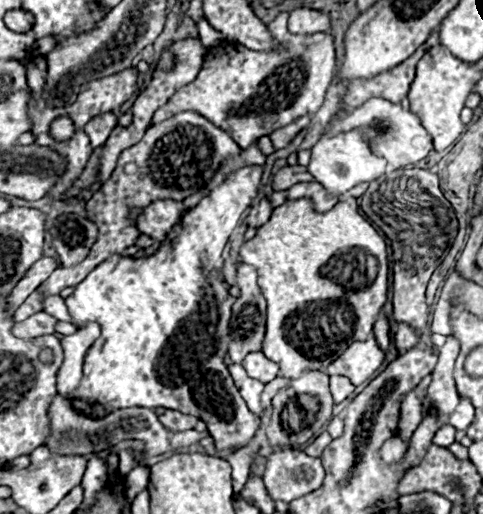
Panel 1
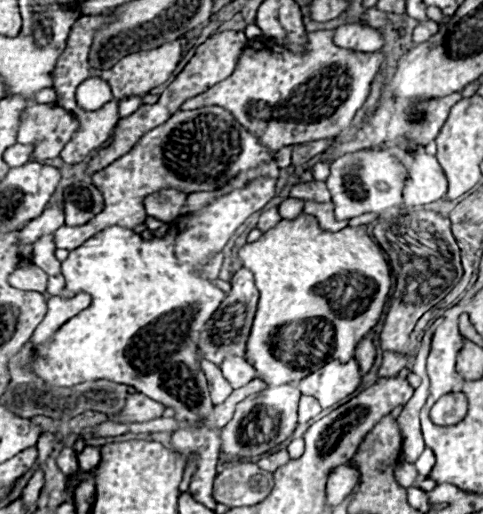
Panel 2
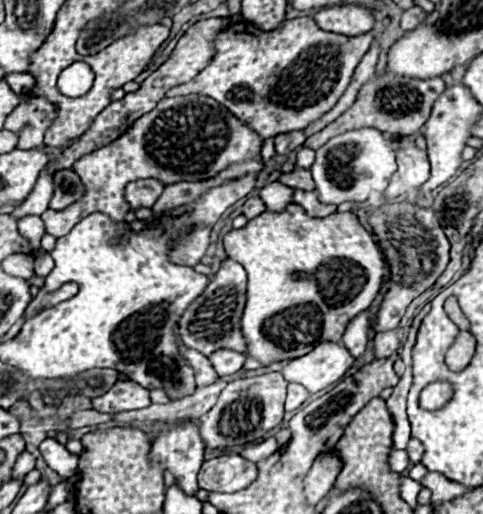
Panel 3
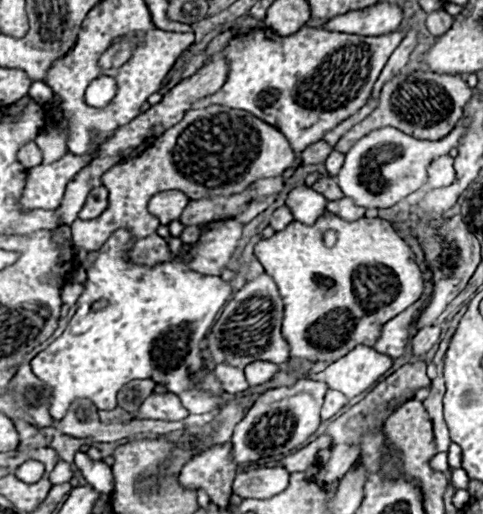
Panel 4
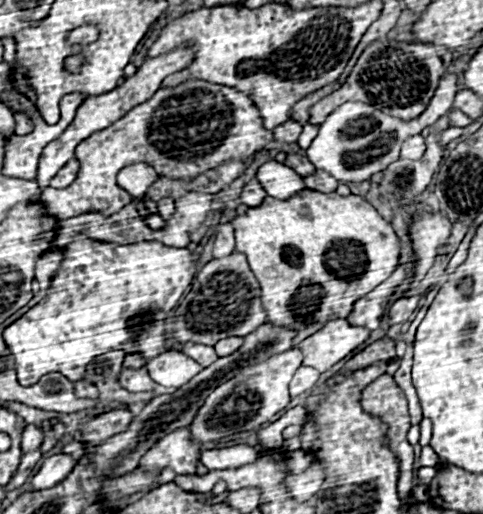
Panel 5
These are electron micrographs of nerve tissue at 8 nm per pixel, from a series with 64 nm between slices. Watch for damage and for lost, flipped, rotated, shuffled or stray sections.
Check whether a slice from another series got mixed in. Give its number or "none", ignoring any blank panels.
none

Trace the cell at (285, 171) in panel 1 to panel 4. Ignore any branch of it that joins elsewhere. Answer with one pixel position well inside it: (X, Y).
(328, 187)

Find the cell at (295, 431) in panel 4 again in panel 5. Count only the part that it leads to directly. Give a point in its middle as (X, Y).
(257, 395)

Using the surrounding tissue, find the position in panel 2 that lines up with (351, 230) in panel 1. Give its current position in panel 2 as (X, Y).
(354, 254)

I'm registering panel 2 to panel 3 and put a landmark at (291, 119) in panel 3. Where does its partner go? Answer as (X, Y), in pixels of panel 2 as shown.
(305, 133)

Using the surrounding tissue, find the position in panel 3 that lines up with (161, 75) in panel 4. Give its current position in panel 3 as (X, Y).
(135, 64)

